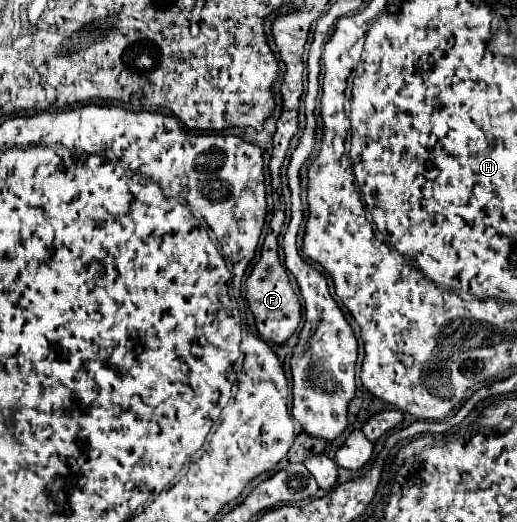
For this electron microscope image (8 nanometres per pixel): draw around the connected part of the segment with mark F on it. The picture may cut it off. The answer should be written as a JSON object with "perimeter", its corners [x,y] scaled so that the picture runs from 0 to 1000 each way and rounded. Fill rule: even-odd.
{"perimeter":[[[526,414],[518,448],[507,467],[507,490],[476,536],[476,575],[480,575],[480,586],[491,602],[491,609],[495,609],[499,640],[515,655],[530,655],[530,659],[553,655],[569,640],[569,632],[576,628],[576,621],[584,613],[580,575],[573,571],[561,533],[557,533],[557,525],[542,502],[542,490],[538,490],[538,448],[542,448],[545,429],[549,429],[549,414]]]}

